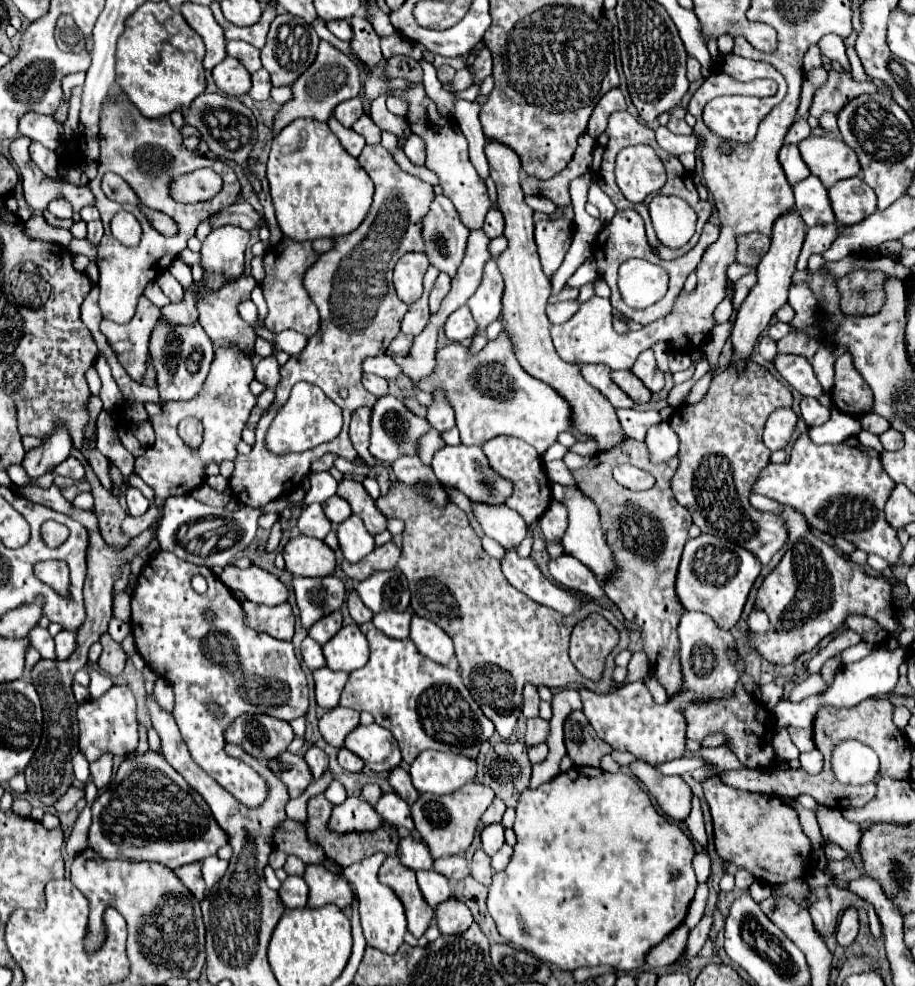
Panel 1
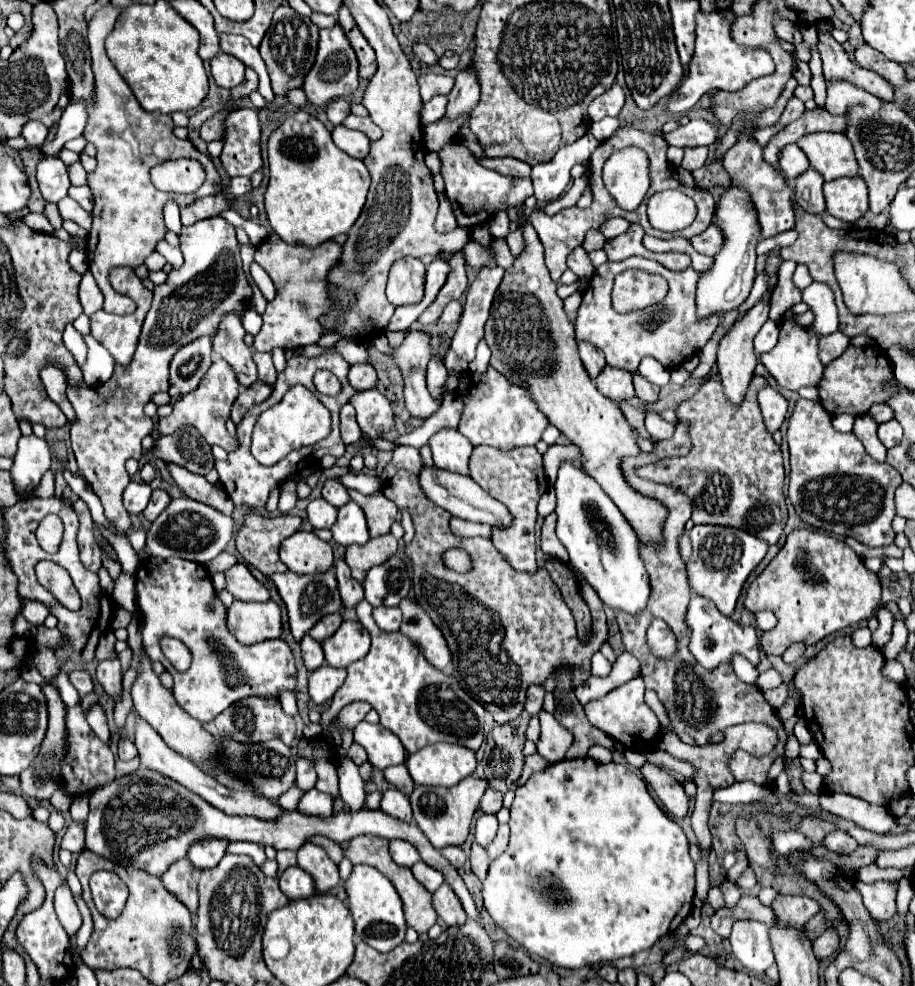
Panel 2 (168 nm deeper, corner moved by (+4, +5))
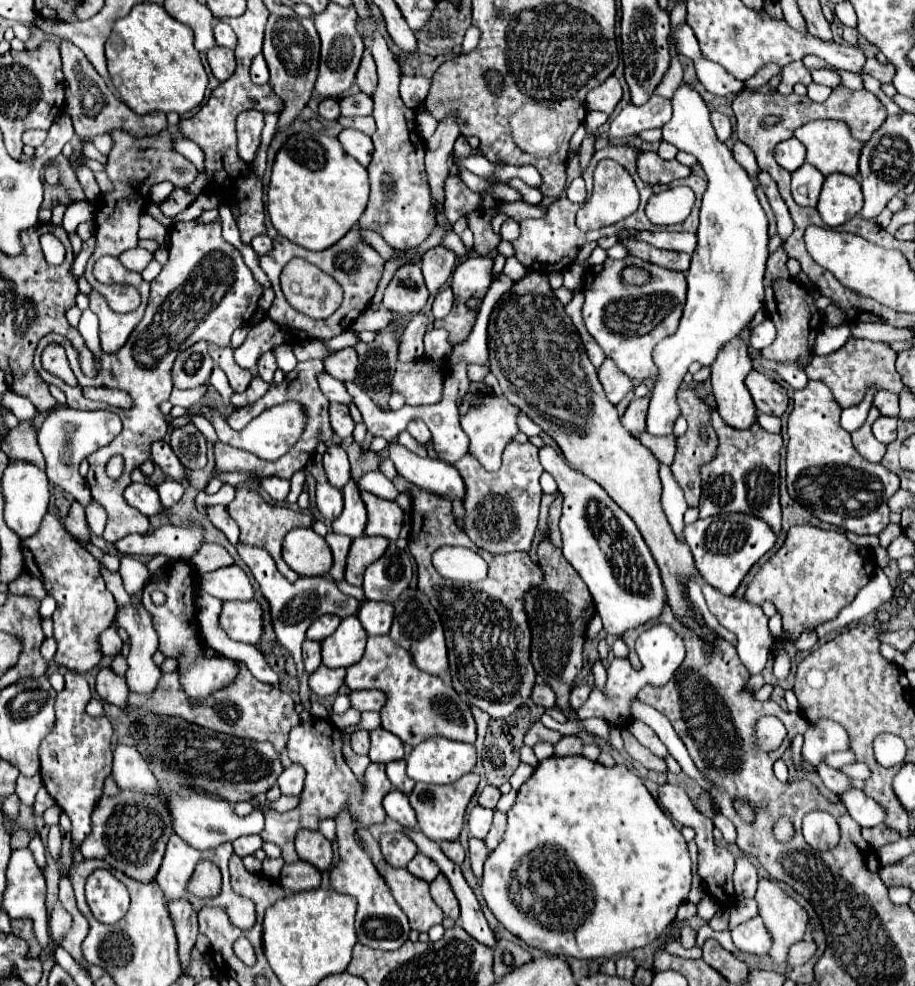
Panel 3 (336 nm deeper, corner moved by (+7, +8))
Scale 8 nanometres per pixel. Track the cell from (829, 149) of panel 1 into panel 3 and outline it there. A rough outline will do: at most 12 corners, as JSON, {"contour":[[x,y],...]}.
{"contour":[[844,121],[794,131],[806,161],[824,175],[858,175],[864,143]]}

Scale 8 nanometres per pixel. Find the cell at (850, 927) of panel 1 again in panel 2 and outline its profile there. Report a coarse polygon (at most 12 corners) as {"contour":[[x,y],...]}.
{"contour":[[827,928],[813,940],[815,956],[827,958],[839,948],[839,934]]}

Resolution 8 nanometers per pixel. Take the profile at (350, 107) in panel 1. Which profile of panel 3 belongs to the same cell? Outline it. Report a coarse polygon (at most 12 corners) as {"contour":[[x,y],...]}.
{"contour":[[336,99],[320,101],[318,113],[328,121],[340,117]]}

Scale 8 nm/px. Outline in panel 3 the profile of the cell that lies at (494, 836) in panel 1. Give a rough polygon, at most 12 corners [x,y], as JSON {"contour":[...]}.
{"contour":[[476,805],[468,815],[472,837],[486,839],[492,809]]}

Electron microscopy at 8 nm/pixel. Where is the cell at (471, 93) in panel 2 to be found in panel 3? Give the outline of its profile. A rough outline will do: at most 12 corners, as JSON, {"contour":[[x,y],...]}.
{"contour":[[454,115],[426,141],[432,215],[444,205],[444,181],[456,137]]}

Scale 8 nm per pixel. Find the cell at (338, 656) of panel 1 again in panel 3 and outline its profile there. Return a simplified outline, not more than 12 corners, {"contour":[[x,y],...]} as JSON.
{"contour":[[356,615],[322,641],[326,667],[350,667],[368,635]]}

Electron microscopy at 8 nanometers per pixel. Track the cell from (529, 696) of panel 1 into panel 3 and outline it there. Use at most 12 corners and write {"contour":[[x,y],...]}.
{"contour":[[546,683],[534,685],[536,705],[554,707],[556,695]]}

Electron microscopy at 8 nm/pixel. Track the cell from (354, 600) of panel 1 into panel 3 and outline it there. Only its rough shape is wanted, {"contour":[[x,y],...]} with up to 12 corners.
{"contour":[[328,533],[326,543],[332,549],[332,579],[344,579],[346,555],[352,537]]}

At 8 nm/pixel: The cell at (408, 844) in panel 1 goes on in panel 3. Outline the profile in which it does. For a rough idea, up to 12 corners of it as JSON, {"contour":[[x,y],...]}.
{"contour":[[400,827],[380,835],[380,849],[392,867],[406,867],[418,853]]}

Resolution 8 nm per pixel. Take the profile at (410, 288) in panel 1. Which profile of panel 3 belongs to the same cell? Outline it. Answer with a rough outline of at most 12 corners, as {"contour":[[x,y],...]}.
{"contour":[[402,265],[382,305],[398,317],[420,313],[430,293],[418,265]]}

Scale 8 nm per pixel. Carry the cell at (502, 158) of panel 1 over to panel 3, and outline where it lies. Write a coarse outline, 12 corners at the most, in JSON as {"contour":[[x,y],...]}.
{"contour":[[544,273],[490,315],[504,397],[636,521],[676,619],[700,577]]}

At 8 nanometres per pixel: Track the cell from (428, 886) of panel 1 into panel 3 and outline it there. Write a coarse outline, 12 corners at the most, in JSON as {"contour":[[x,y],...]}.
{"contour":[[418,855],[408,863],[414,877],[430,883],[440,873],[432,859]]}

